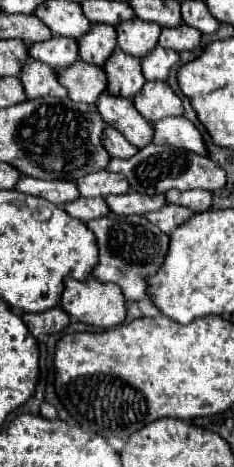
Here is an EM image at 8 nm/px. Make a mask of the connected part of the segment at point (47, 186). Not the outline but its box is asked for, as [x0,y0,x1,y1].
[16,176,80,206]

